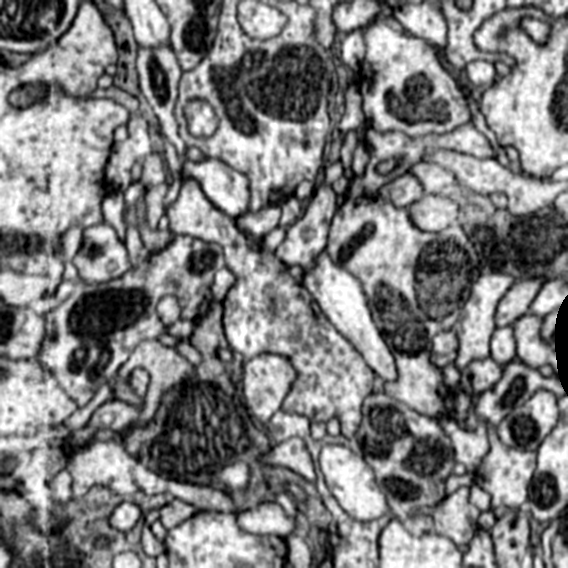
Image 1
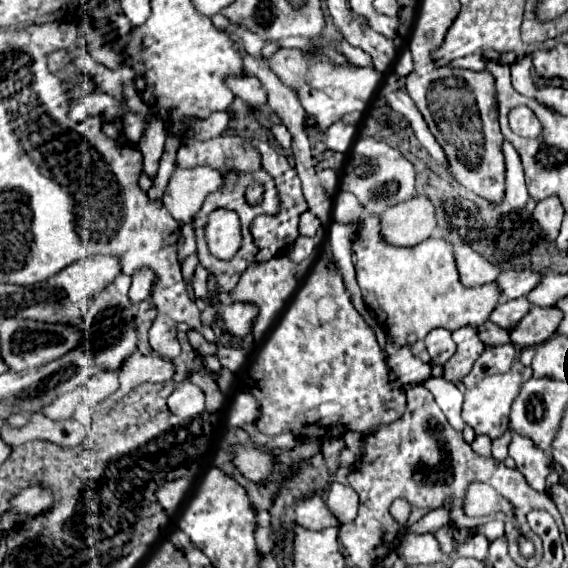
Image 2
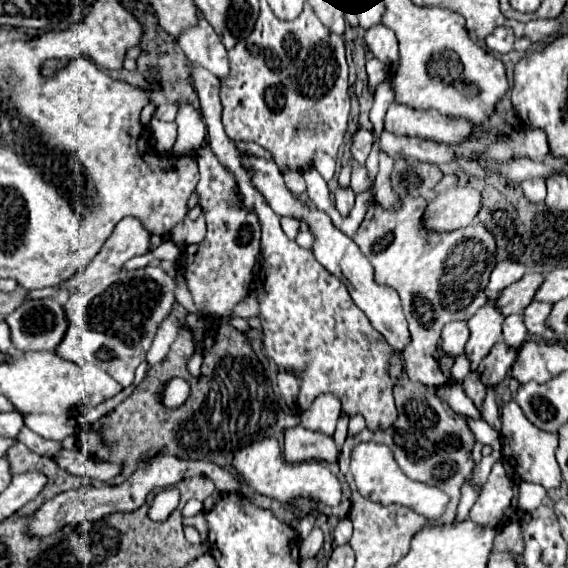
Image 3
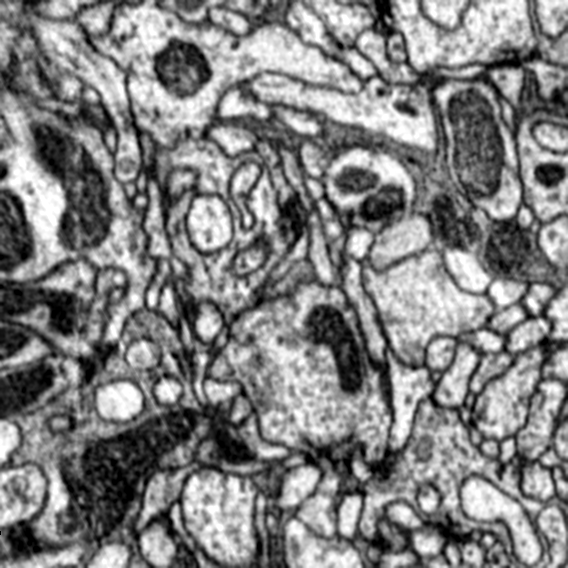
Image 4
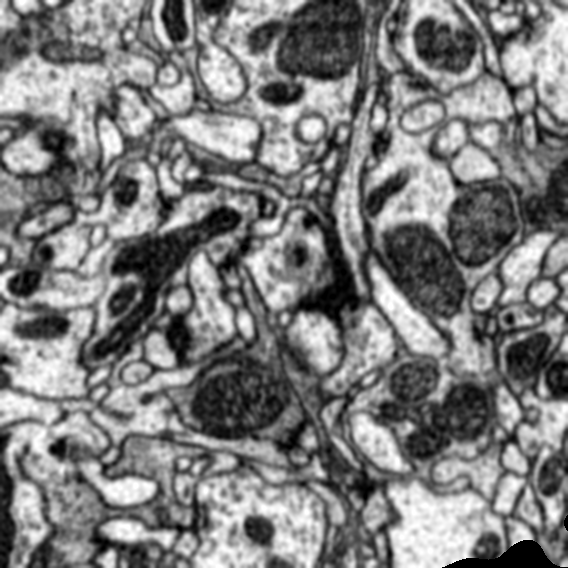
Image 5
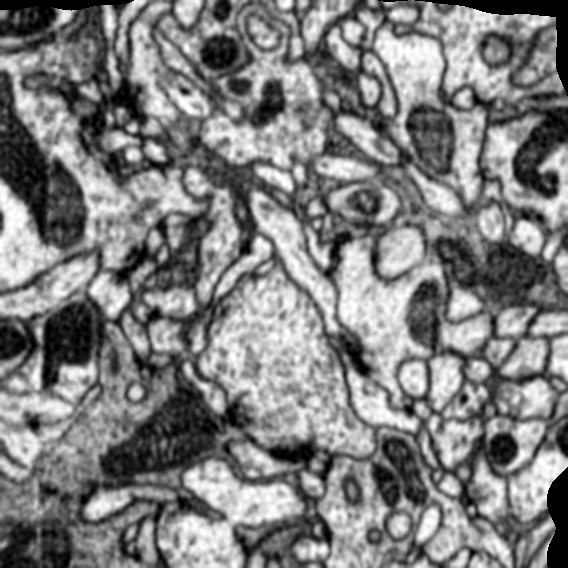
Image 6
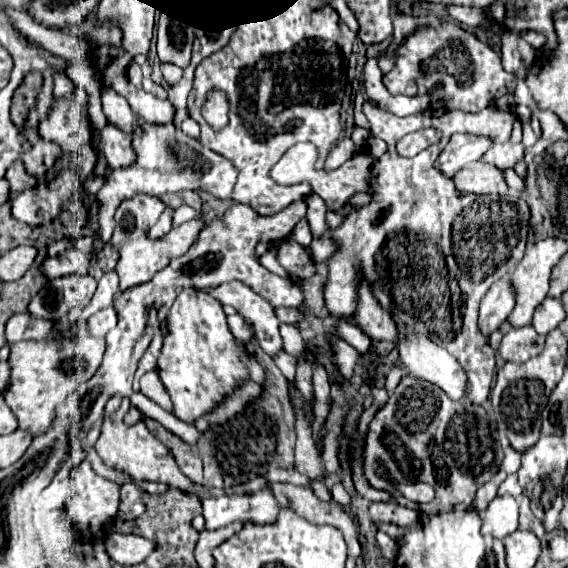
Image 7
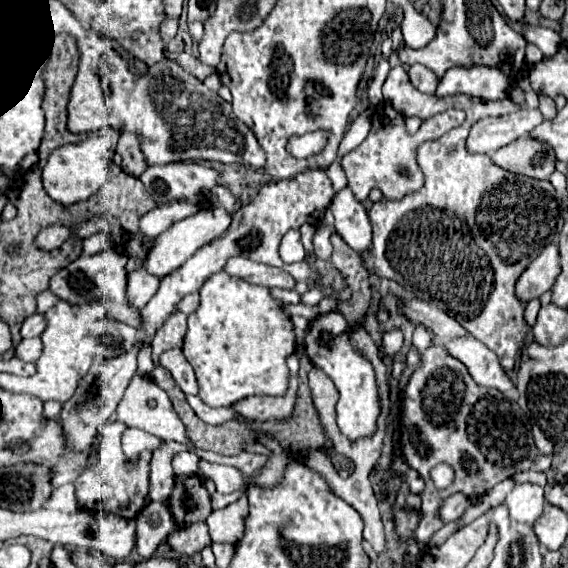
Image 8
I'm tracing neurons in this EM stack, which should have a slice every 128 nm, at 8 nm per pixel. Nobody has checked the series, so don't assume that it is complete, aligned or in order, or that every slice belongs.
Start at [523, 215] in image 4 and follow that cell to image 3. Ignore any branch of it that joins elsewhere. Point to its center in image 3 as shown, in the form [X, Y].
[536, 189]

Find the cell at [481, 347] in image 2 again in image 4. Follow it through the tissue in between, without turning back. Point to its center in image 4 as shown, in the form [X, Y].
[454, 386]

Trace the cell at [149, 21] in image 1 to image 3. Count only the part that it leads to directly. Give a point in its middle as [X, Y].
[201, 44]

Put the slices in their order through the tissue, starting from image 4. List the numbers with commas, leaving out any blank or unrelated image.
4, 2, 6, 3, 1, 5, 7, 8

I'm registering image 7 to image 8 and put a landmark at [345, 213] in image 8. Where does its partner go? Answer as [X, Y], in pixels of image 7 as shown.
[323, 231]

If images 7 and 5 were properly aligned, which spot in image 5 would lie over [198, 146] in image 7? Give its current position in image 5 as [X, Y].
[201, 109]

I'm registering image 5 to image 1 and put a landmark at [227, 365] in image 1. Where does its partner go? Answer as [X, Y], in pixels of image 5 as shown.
[261, 324]

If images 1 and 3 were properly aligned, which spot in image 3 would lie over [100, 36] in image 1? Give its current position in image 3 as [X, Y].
[131, 19]

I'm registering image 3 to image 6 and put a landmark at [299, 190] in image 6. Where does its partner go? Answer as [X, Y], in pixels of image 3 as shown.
[318, 165]

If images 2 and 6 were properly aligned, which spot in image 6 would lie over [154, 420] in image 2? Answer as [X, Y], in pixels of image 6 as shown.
[99, 435]

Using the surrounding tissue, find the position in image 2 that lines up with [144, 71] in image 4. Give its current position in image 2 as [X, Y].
[153, 75]

